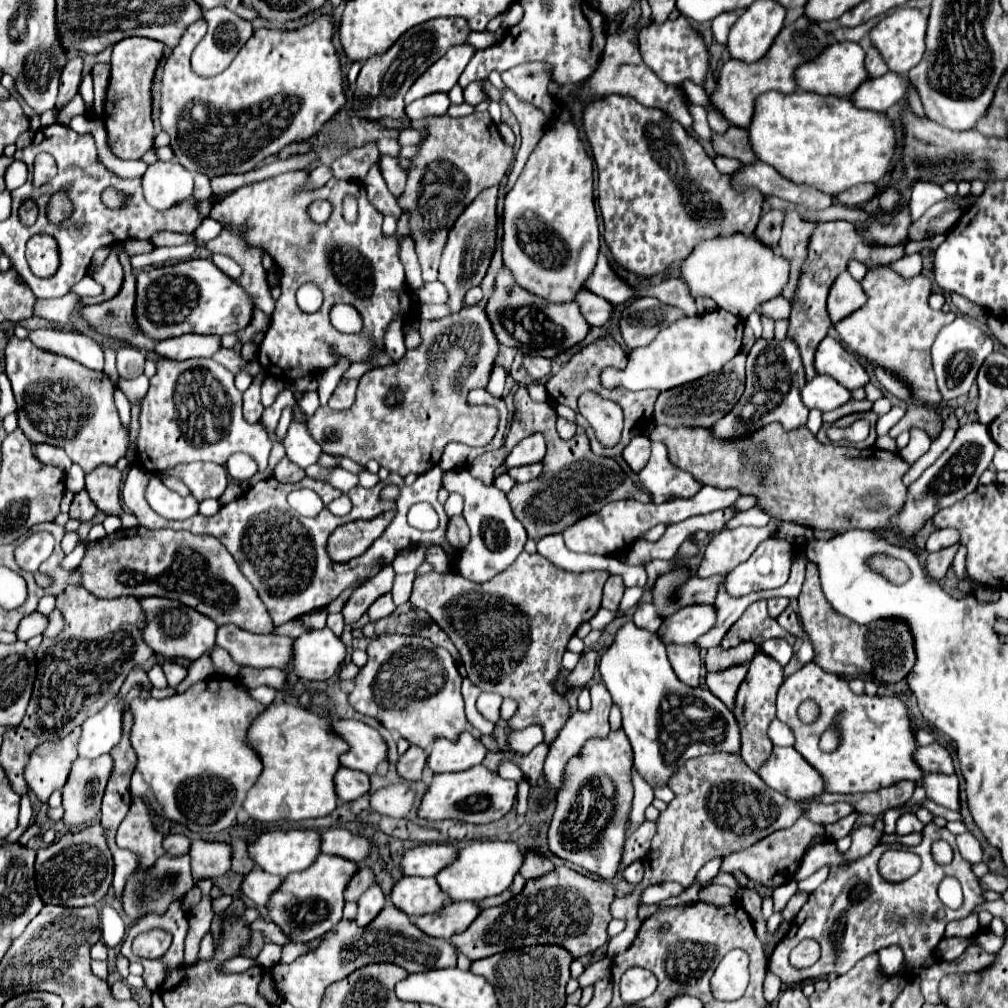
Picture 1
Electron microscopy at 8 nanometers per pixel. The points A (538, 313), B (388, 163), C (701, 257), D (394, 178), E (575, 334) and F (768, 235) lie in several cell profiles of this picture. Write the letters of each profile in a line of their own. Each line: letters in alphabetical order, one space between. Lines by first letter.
A E
B D
C
F

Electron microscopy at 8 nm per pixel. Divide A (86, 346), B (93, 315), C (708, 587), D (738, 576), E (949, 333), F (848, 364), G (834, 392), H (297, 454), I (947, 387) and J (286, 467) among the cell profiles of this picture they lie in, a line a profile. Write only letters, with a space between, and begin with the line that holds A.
A
B
C
D
E I
F
G
H
J

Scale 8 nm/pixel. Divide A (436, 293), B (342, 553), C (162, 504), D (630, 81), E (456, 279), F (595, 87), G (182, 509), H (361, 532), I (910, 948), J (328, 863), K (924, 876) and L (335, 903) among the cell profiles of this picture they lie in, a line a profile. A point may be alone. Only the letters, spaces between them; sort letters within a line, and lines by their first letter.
A
B H
C G
D F
E
I K
J L

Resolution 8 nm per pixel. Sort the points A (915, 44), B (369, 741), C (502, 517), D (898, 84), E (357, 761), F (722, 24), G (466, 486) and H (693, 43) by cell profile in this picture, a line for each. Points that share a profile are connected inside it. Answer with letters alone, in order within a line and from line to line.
A
B E
C G
D
F
H

